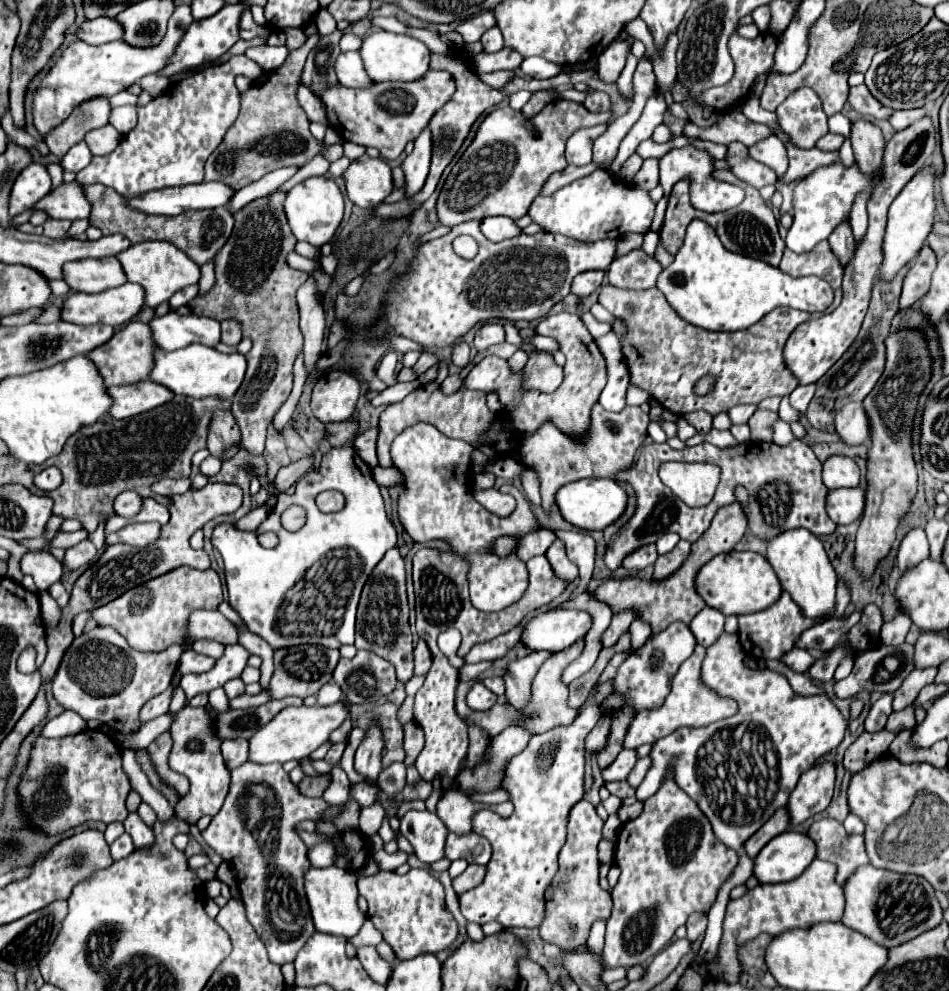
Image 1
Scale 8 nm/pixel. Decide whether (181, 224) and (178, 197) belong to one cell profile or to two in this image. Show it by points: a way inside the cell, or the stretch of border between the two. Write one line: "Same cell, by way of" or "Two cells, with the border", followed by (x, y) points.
Two cells, with the border (125, 198), (126, 203), (128, 204), (128, 207), (130, 209), (155, 216), (177, 216), (177, 214), (182, 214), (183, 212), (188, 211), (225, 207)

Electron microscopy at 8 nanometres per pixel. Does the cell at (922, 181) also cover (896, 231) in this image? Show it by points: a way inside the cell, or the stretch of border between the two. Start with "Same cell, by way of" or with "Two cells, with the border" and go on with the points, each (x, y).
Same cell, by way of (915, 206)

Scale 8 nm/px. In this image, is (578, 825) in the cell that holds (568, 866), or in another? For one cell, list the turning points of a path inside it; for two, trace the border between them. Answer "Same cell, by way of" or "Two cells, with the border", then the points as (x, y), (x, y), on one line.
Same cell, by way of (585, 846)

